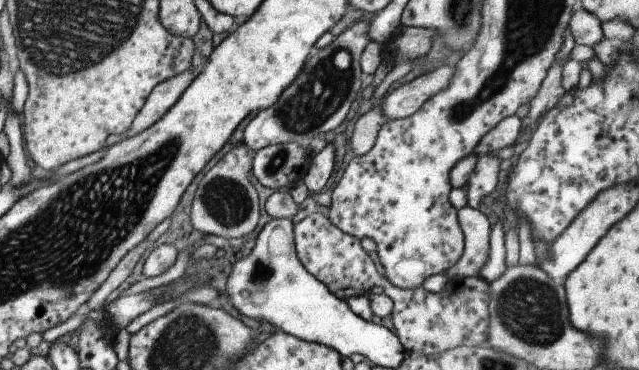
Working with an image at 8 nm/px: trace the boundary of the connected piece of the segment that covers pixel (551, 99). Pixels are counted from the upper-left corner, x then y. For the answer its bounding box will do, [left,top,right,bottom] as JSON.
[520,60,565,132]

